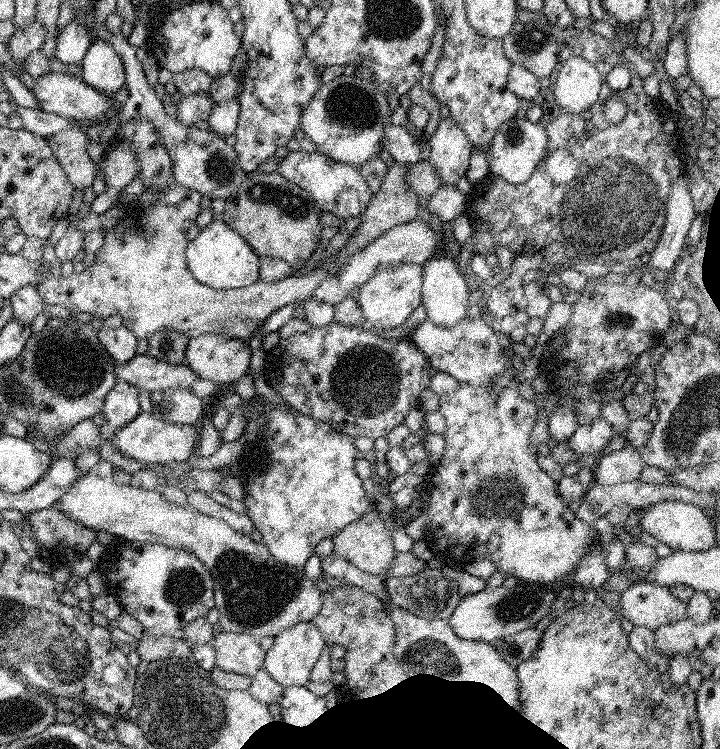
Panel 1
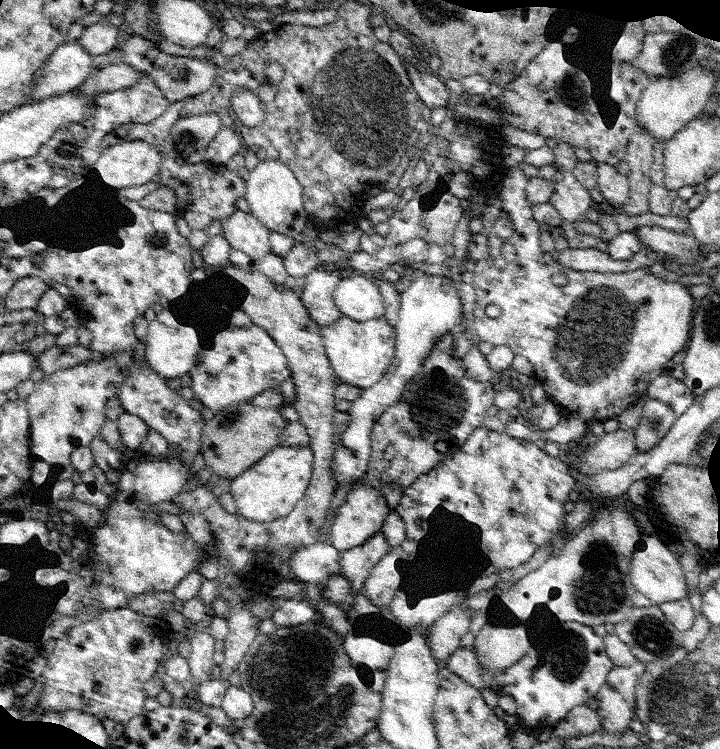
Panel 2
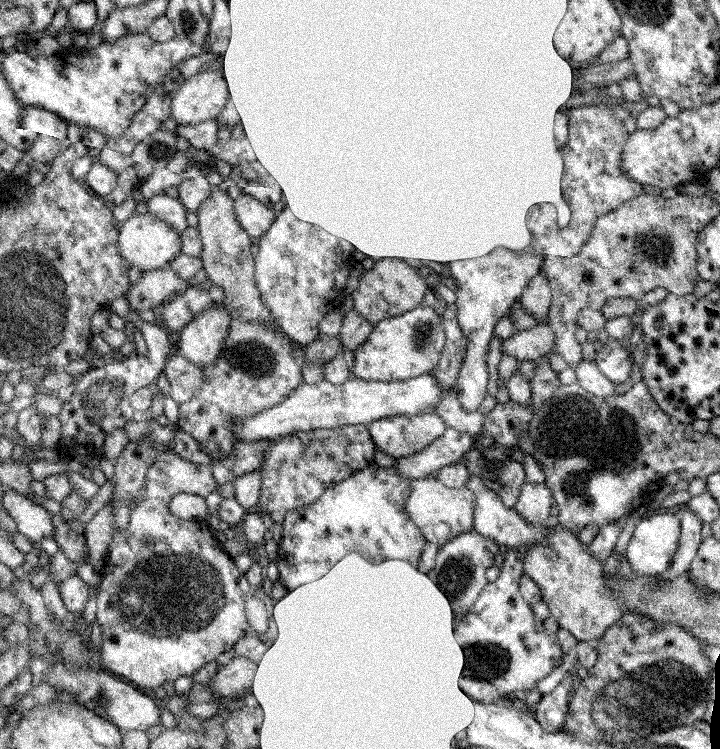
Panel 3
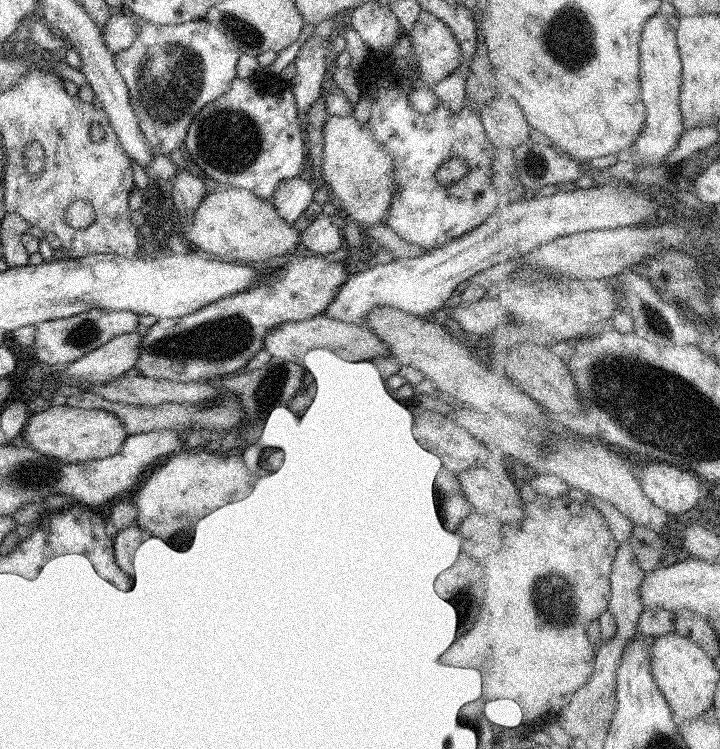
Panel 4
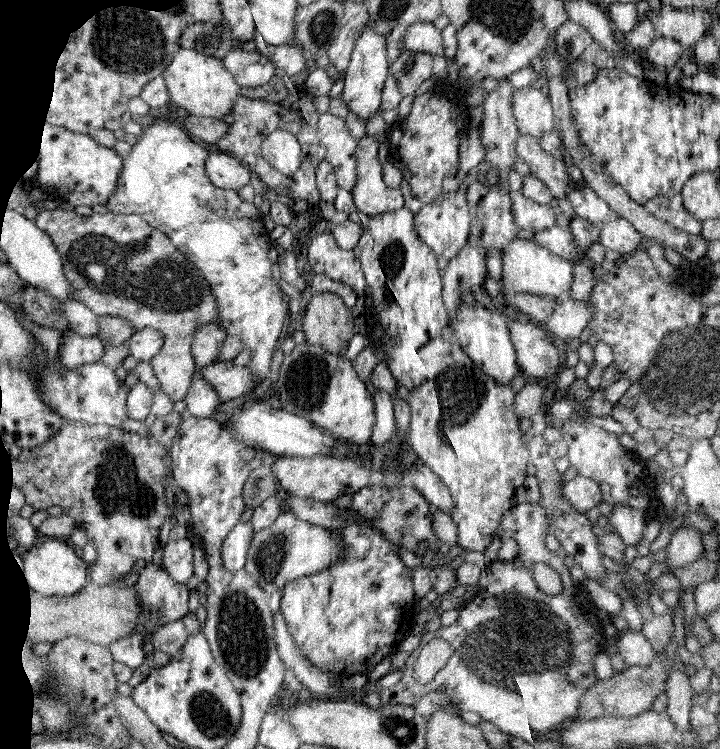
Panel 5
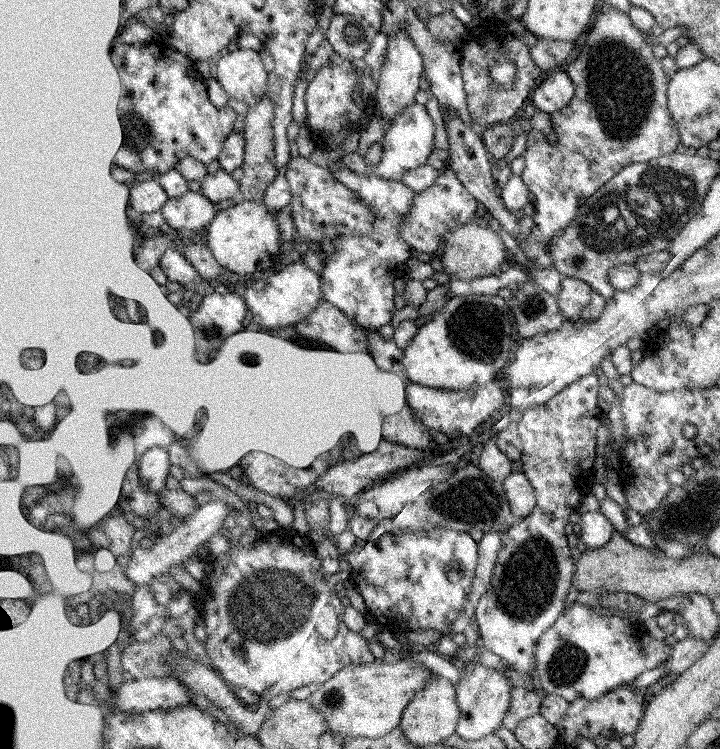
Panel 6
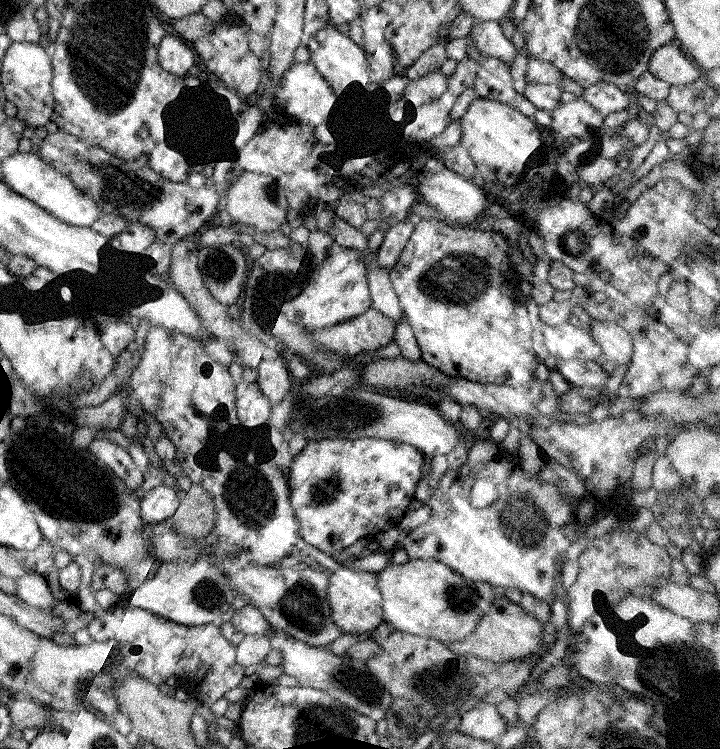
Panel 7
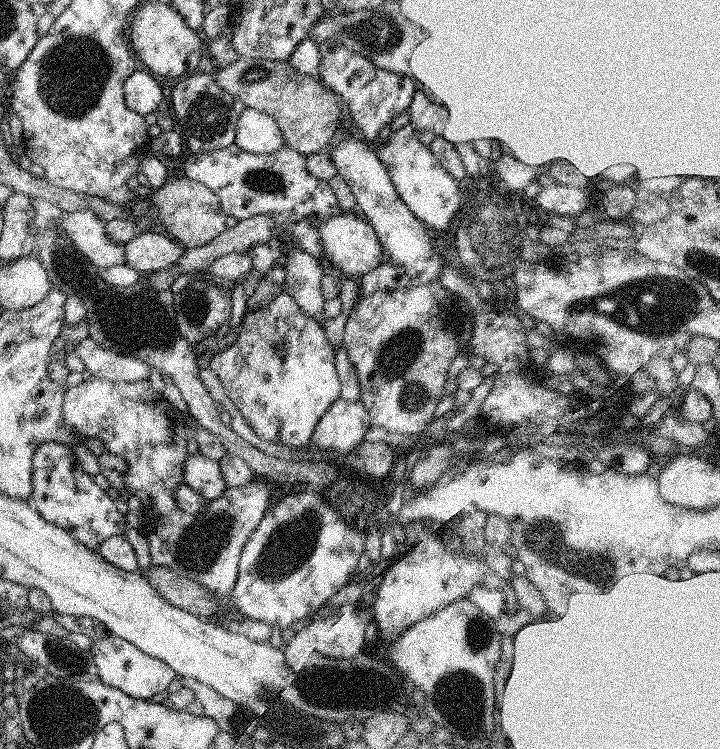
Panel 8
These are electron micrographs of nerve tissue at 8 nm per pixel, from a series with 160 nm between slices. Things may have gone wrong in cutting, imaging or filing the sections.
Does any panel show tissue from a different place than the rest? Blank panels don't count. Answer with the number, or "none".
4

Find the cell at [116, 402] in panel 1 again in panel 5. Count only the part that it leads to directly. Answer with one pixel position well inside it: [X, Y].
[178, 557]

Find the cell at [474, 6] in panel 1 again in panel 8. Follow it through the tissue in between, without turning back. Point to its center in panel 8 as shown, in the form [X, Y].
[400, 36]

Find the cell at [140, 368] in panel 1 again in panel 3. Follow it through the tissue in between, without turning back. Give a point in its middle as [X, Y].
[452, 445]

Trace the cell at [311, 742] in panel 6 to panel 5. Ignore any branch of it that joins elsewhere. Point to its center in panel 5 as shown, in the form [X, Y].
[458, 747]

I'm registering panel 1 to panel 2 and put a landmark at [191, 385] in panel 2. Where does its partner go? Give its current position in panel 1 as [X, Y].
[292, 142]

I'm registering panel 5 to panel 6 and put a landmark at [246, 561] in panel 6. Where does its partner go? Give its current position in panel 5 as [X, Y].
[527, 593]

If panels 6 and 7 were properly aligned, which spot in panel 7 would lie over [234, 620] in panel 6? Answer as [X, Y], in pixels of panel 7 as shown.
[563, 526]

